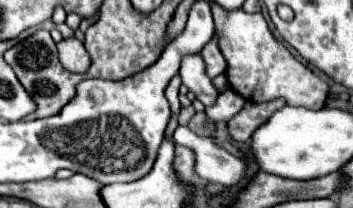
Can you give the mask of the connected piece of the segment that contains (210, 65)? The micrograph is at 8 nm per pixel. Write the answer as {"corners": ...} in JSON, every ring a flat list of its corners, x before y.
{"corners":[[215,36,215,38,213,38,213,40,203,48,201,56,203,56,203,60,205,60,205,72,207,72,207,76,209,76,209,78,215,78,215,76,219,76,219,74,223,74,223,72,225,72,227,64,225,64,223,54,219,52,217,36]]}

